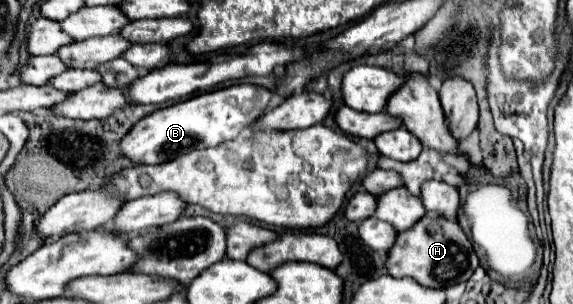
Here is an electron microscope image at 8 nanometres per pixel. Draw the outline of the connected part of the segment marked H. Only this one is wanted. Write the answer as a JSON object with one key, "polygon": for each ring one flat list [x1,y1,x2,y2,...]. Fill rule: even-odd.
{"polygon":[[422,216,412,228,398,232,394,246,388,250,384,266,388,274,394,278,410,276,426,288,448,288,450,284,454,284,454,278,456,282,464,282,472,276,472,272,478,266,478,256,472,248,472,242,458,226,458,222,450,222,446,218],[470,258,472,258,472,270,470,270]]}

